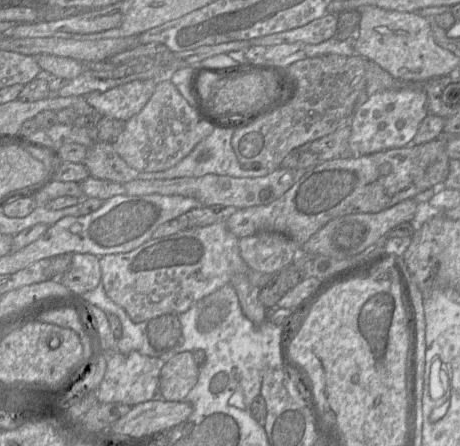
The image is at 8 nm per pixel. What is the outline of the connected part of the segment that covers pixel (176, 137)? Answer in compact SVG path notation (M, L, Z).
M162 78L157 81L155 91L144 108L126 121L124 131L113 147L130 167L140 172L159 172L179 163L213 130L214 127L204 118L199 105L190 105L168 78Z

